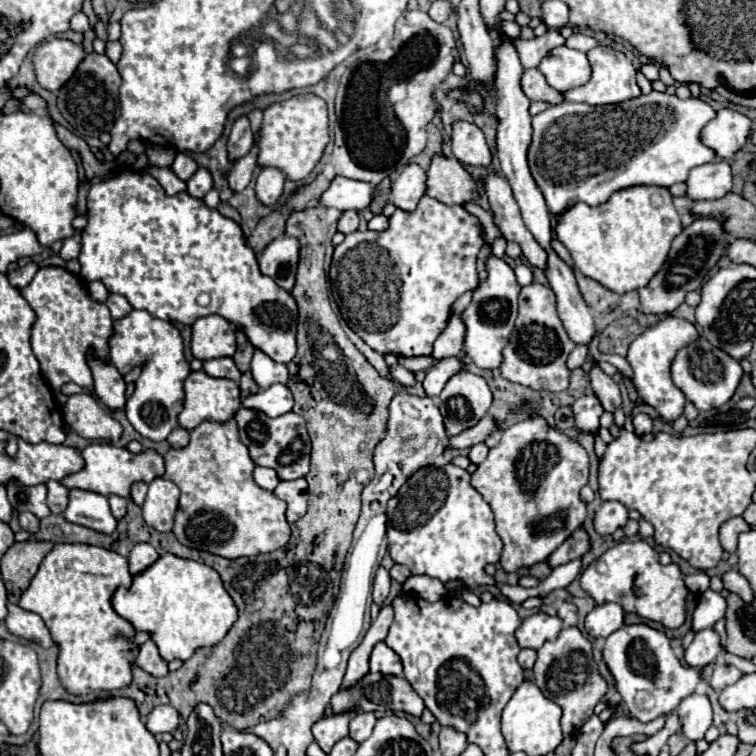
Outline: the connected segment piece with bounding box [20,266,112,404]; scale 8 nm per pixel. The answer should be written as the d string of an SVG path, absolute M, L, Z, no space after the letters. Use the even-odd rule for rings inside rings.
M54 266L40 268L34 280L20 292L36 312L36 324L32 326L32 350L40 362L42 376L56 396L56 402L64 404L68 400L60 392L66 382L90 382L92 390L92 372L86 364L86 350L92 346L98 358L108 360L106 342L110 338L112 318L106 304L92 300L78 276Z

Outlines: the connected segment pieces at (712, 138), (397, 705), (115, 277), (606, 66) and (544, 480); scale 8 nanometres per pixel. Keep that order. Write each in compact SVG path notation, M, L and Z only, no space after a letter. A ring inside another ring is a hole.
M722 108L716 112L716 118L704 126L700 140L708 148L712 148L716 156L728 160L746 144L750 128L752 126L748 116L730 108Z
M368 672L354 686L338 690L330 698L326 710L330 714L344 714L344 712L386 712L386 710L396 712L396 710L402 710L402 712L412 714L412 716L418 718L422 714L422 710L424 710L424 702L422 702L422 698L418 698L418 694L414 694L414 690L410 688L410 684L404 678Z
M126 170L92 182L88 192L88 226L82 230L78 262L84 280L100 280L108 292L122 294L132 308L146 310L154 318L194 324L202 316L218 314L236 324L252 346L266 352L272 360L288 364L296 356L296 302L288 290L282 290L272 278L260 274L256 254L248 248L242 228L186 192L166 196L158 180L148 172ZM202 292L210 294L208 306L196 302Z
M596 46L594 50L588 50L588 58L592 64L592 78L584 86L564 92L566 100L598 106L598 104L620 104L624 100L640 96L640 88L636 84L636 68L622 52L608 46Z
M530 416L530 418L518 422L518 424L506 428L506 430L502 432L500 444L498 444L496 448L492 448L490 454L488 454L488 458L476 468L476 472L474 472L472 478L470 478L470 484L482 494L482 498L490 504L490 508L492 508L492 512L494 512L494 516L496 516L496 532L498 532L498 536L500 536L502 542L504 542L500 564L502 564L502 568L504 568L506 572L514 572L514 570L518 570L518 568L530 568L530 566L534 566L534 564L544 562L544 560L584 522L584 518L586 518L586 502L580 498L580 490L588 484L588 474L590 474L590 458L588 458L588 452L580 446L578 440L574 440L574 438L566 436L564 432L560 432L560 430L556 430L556 428L552 428L552 426L548 426L548 422L546 422L542 416Z

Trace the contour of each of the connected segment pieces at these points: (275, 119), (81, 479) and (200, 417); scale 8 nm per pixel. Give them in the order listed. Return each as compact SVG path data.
M314 94L288 98L264 110L258 164L280 168L286 176L294 180L302 180L306 174L314 170L328 140L330 140L330 132L328 132L326 102Z
M90 444L82 450L82 458L86 460L86 466L80 472L70 474L62 480L62 484L66 488L90 490L90 492L96 492L96 494L102 494L102 496L118 494L118 496L128 498L130 486L134 482L150 484L152 480L164 476L164 458L152 448L142 450L140 454L132 454L130 450L118 448L118 446L112 446L112 444Z
M204 370L190 372L184 382L184 410L178 416L178 424L192 430L204 420L226 422L242 404L238 384L226 378L212 378Z

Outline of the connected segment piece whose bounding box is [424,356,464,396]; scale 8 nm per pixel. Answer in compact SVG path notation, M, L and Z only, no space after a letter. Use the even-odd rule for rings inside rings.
M450 356L450 358L442 358L440 362L436 362L424 378L424 390L428 396L438 396L442 392L442 388L446 386L446 382L458 374L462 370L464 362L460 356Z

